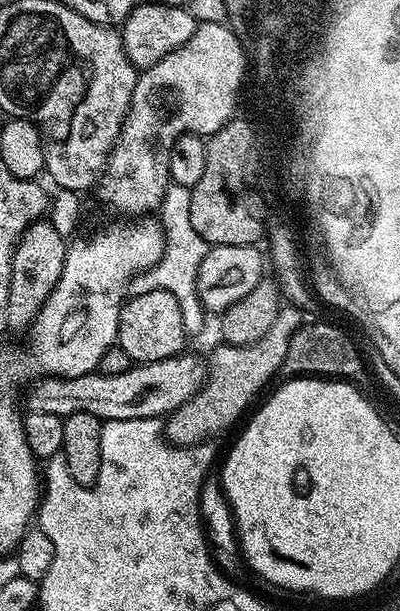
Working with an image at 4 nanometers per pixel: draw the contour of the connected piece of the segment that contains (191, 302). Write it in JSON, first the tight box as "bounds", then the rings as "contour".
{"bounds":[128,189,208,333],"contour":[[[171,189],[167,191],[160,208],[161,226],[164,228],[166,244],[162,250],[162,256],[156,266],[141,275],[135,275],[130,280],[128,288],[130,295],[140,293],[152,293],[153,291],[167,291],[176,297],[180,305],[180,313],[184,317],[184,325],[187,332],[194,333],[202,327],[202,322],[208,318],[201,301],[198,299],[198,270],[200,263],[204,261],[208,250],[208,244],[200,233],[192,225],[192,213],[190,212],[190,191],[186,189]]]}

